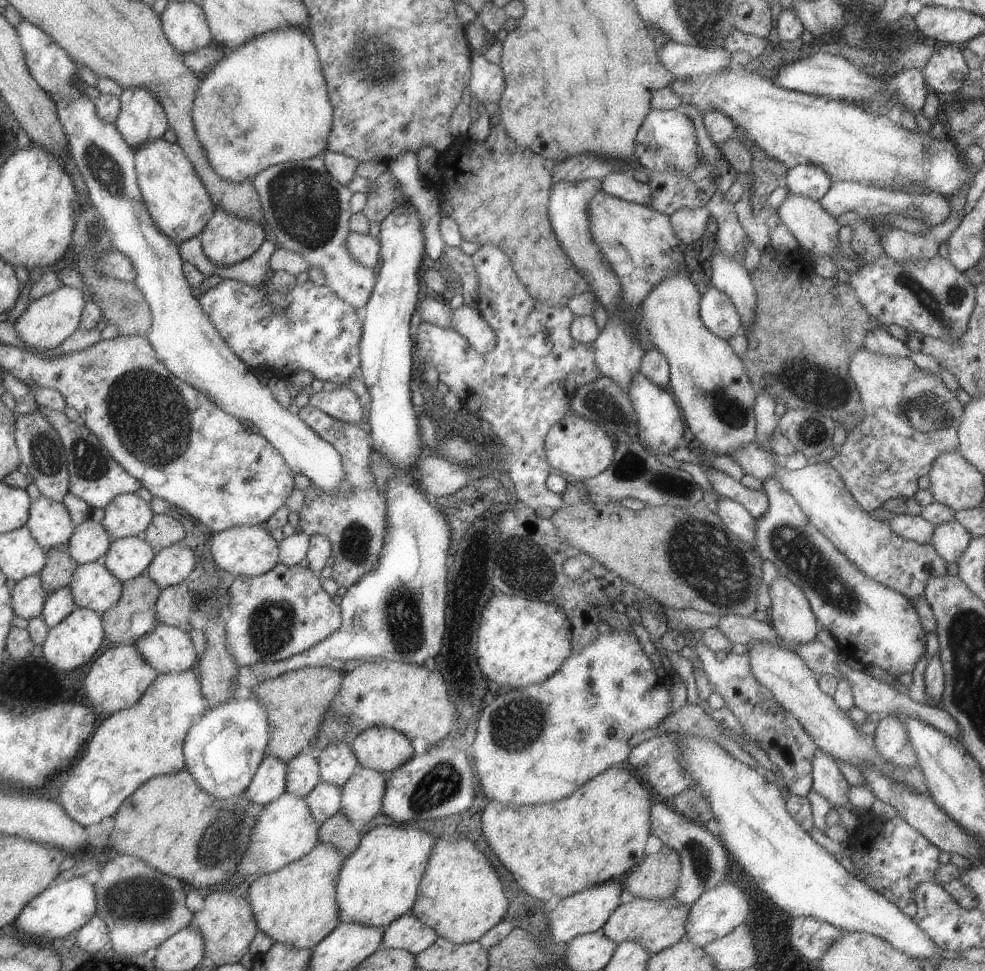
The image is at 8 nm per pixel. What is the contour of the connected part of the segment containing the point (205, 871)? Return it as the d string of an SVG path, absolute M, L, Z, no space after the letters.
M183 768L177 774L169 776L155 776L141 784L123 804L119 806L113 824L113 830L109 834L107 844L111 844L119 856L135 856L145 860L149 866L157 868L165 876L179 878L185 884L193 886L193 890L205 894L211 886L221 884L223 878L233 876L237 870L243 854L249 848L251 834L255 830L259 814L265 810L265 806L253 804L245 794L233 796L227 800L219 800L211 794L207 794L203 788L197 786L195 778Z

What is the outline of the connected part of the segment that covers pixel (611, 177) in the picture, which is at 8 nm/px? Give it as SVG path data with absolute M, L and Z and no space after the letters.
M607 174L601 180L601 190L631 204L641 204L641 206L651 204L651 186L637 182L629 174Z

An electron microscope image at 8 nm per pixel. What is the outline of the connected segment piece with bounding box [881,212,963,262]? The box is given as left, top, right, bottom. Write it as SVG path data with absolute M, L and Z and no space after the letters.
M951 212L943 224L929 228L925 234L909 234L905 230L885 226L885 234L881 236L883 250L895 262L931 260L937 256L937 246L949 240L951 232L961 224L961 220L963 216Z

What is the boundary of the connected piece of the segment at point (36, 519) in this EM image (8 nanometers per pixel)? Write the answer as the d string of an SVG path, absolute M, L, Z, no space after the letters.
M45 496L31 502L29 520L25 526L45 550L67 544L75 532L75 522L71 520L67 508L61 502L49 500Z

